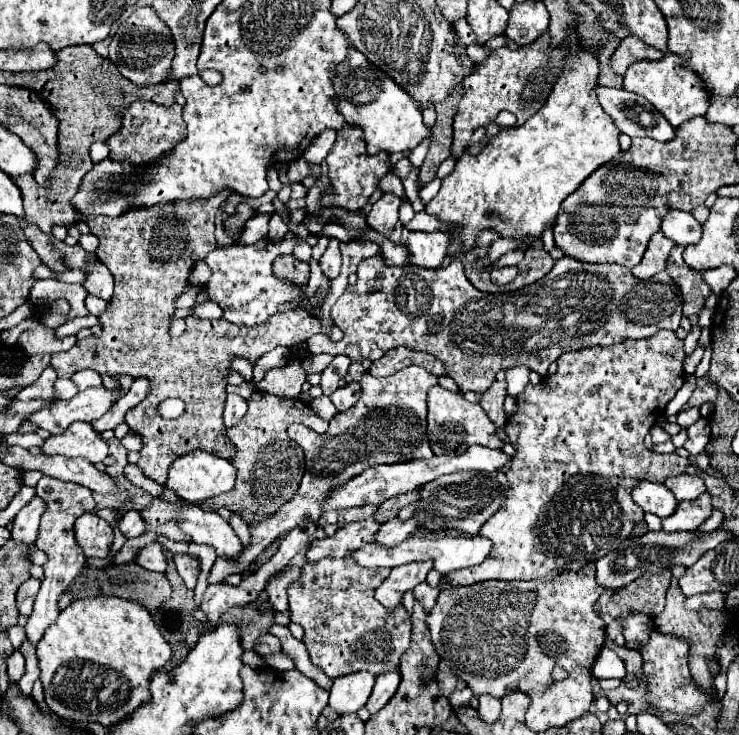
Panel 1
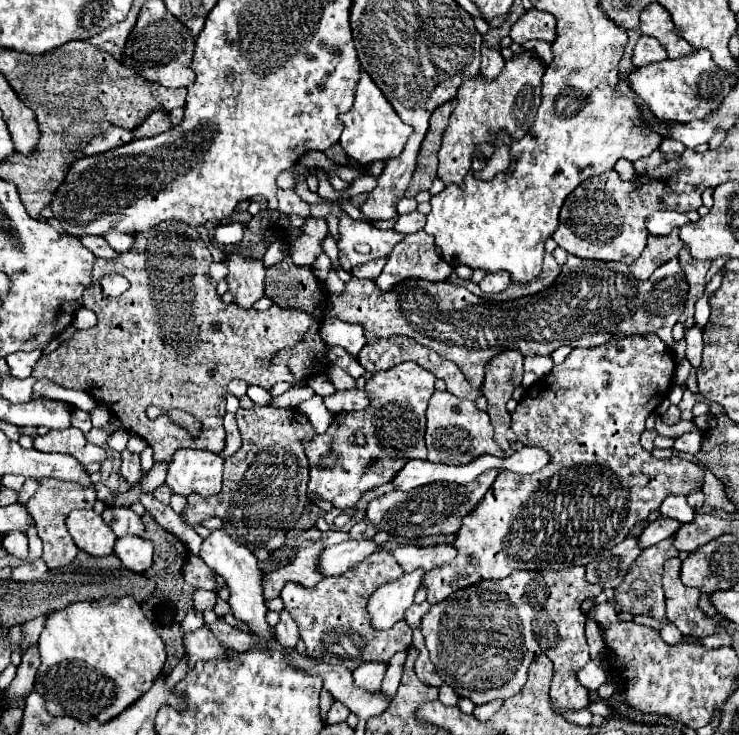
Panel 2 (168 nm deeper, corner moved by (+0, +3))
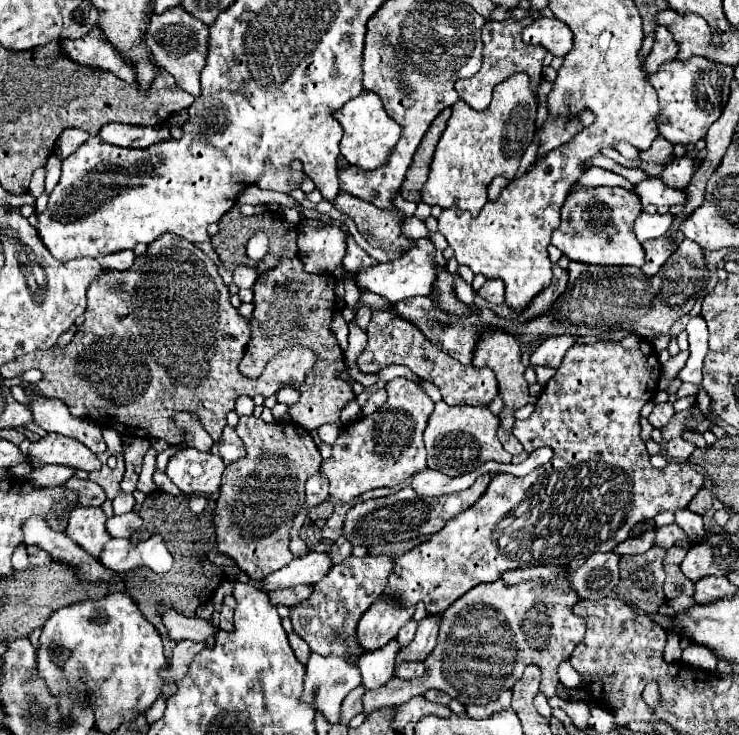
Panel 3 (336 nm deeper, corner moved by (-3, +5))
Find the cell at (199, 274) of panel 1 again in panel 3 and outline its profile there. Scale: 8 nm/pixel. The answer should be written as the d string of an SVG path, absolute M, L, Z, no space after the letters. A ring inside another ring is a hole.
M241 265L241 267L237 267L237 269L233 271L233 283L235 283L237 287L251 289L251 287L255 285L257 277L259 277L259 271L253 269L253 267L245 267L245 265Z

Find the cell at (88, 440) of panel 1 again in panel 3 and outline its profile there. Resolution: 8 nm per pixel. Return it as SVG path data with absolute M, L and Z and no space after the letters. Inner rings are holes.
M47 433L39 441L31 443L29 459L33 469L41 469L45 465L65 465L89 473L101 469L97 455L93 455L83 443L59 433Z

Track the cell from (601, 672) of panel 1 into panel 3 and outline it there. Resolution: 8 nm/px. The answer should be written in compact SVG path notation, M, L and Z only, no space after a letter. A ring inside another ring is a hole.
M569 661L559 663L557 673L559 673L559 683L561 683L563 687L567 687L567 689L579 687L579 673L575 673L575 669L571 667L571 663L569 663Z

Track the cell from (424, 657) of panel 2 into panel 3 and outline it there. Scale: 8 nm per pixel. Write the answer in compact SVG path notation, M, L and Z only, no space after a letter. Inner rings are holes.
M399 663L395 667L395 677L399 679L415 679L415 677L423 677L425 667L423 663Z

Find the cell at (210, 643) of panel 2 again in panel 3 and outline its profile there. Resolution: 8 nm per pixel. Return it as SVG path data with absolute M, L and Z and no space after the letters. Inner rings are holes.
M179 641L179 645L175 645L167 669L161 671L161 677L167 685L167 691L161 693L165 699L171 697L171 693L175 693L175 679L185 677L191 659L203 649L205 649L205 643L195 643L195 641Z

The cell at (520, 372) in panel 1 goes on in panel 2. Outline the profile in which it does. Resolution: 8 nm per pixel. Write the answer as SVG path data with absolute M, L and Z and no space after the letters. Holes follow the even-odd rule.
M534 355L534 357L524 357L524 371L534 371L538 377L544 377L544 375L548 375L548 371L554 367L554 363L552 363L552 359L550 357L538 357L538 355Z

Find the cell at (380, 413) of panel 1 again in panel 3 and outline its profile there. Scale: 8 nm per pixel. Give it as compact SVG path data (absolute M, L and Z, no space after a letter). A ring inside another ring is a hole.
M405 377L389 381L385 389L389 393L387 405L377 409L373 415L343 427L339 439L333 445L331 459L321 465L321 475L329 479L329 495L339 501L351 501L357 495L377 487L401 485L427 469L423 431L427 427L433 401L415 381Z

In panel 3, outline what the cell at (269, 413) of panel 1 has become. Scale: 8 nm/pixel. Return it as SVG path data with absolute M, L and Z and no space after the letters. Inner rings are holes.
M249 415L239 417L237 435L247 447L247 455L231 465L227 465L225 481L221 483L219 491L219 509L215 515L215 527L219 531L219 547L223 553L231 555L235 563L245 571L247 575L259 579L267 577L273 571L281 569L283 565L293 561L293 555L289 551L289 529L293 525L295 515L305 503L305 481L319 473L321 467L321 453L317 445L313 443L311 435L303 427L295 427L293 423L263 423L261 419Z

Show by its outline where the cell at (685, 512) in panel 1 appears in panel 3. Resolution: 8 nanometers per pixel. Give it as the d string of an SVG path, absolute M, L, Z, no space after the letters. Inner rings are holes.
M647 531L647 533L643 533L643 535L639 535L639 537L629 537L627 541L623 541L623 543L619 543L615 549L613 549L613 553L617 553L617 555L639 555L639 553L645 553L649 547L653 547L653 539L655 539L655 531Z

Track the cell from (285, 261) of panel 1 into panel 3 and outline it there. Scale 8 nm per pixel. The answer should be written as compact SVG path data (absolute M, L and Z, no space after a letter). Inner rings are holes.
M263 273L257 283L253 285L253 319L251 319L251 341L245 349L245 355L239 363L239 371L245 377L261 375L267 361L287 345L307 345L313 349L321 359L317 360L312 372L300 386L292 386L300 391L301 397L297 403L289 405L289 413L295 425L303 425L307 431L315 431L325 423L339 423L341 409L355 399L351 385L339 377L345 371L343 351L329 331L329 323L335 311L335 291L333 291L333 277L321 277L321 291L313 291L307 285L299 287L279 287L271 285L267 273Z

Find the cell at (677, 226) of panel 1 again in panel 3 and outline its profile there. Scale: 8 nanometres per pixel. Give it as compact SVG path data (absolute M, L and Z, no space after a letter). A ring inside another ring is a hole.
M641 213L641 217L635 219L635 235L637 235L637 239L641 243L645 243L649 239L657 239L663 233L667 233L671 223L673 223L673 215L671 213L665 213L665 215Z

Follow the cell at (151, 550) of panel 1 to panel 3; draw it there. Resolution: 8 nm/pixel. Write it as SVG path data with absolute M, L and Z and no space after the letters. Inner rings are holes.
M159 535L139 545L133 545L129 539L111 539L105 543L99 561L115 573L125 573L135 567L149 567L156 573L165 573L173 566L172 555Z

